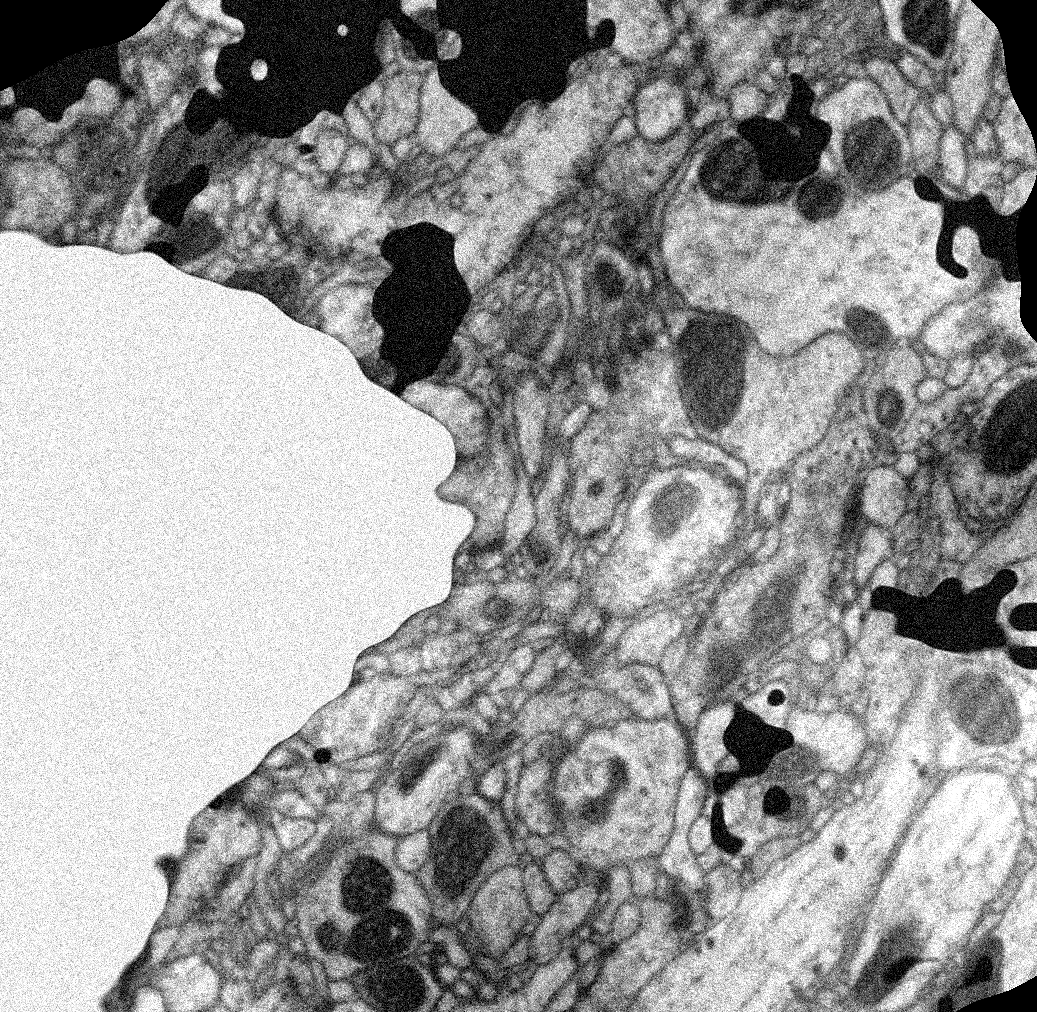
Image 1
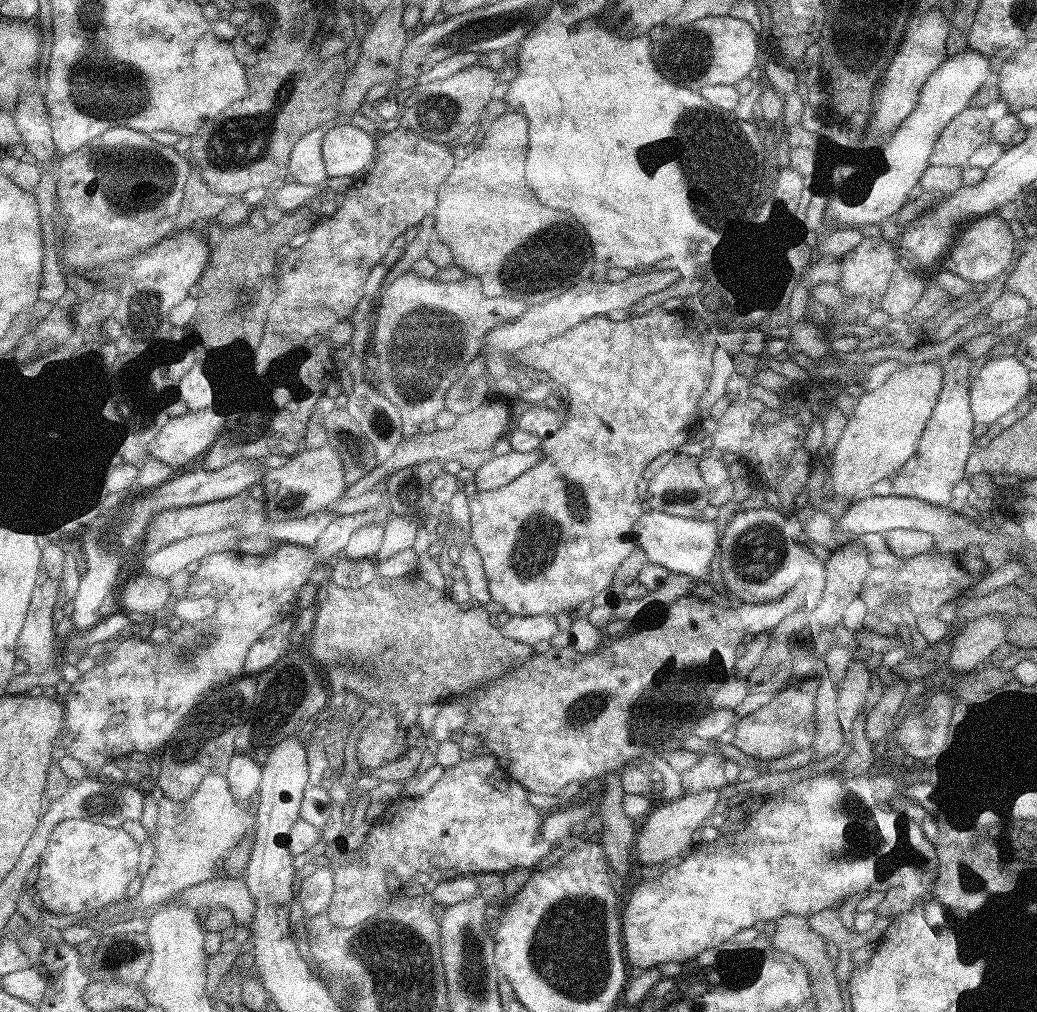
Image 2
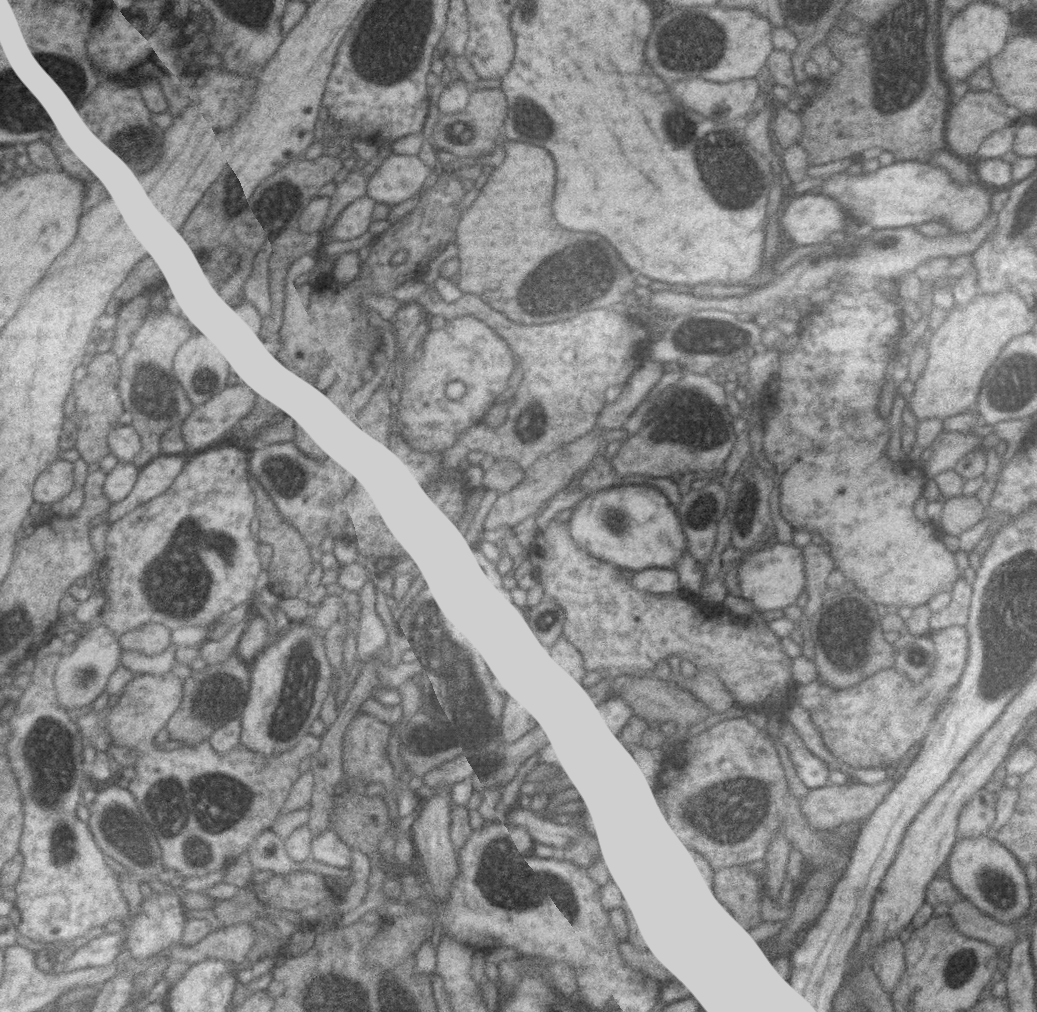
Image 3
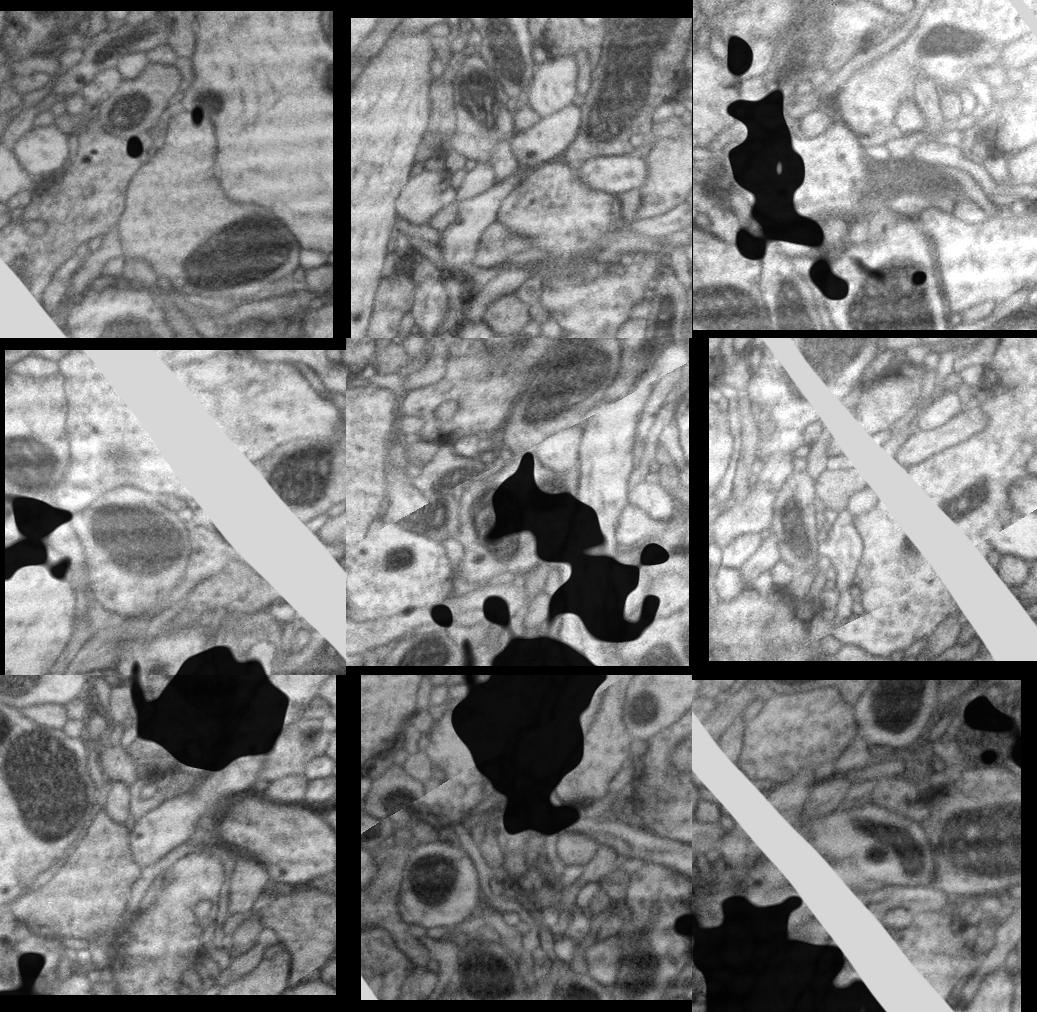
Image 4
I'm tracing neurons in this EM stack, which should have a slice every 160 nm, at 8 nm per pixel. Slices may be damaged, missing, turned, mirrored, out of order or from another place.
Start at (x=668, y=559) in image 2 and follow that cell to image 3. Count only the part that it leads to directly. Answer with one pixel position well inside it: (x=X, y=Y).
(x=634, y=528)

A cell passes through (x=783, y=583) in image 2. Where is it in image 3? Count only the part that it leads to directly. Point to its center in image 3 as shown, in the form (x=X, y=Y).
(x=771, y=579)

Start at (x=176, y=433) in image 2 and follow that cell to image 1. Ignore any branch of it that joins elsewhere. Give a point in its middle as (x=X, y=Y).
(x=712, y=740)

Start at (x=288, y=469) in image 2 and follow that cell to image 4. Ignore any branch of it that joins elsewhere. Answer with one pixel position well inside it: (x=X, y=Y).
(x=672, y=166)

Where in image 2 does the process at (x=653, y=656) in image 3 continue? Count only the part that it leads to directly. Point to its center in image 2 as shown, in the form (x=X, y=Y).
(x=550, y=541)

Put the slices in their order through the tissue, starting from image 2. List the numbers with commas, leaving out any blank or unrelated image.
2, 4, 1, 3

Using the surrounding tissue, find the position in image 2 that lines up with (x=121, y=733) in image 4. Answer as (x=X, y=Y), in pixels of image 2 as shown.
(x=793, y=115)

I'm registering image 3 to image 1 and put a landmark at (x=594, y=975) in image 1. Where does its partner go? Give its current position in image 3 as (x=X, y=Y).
(x=34, y=642)

